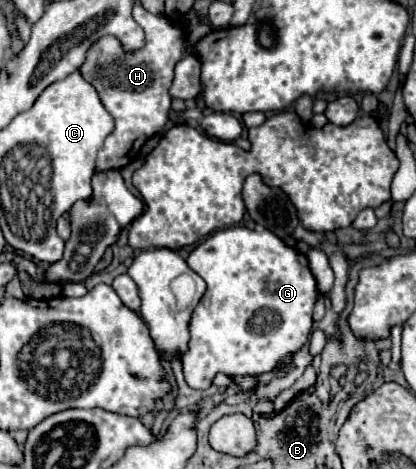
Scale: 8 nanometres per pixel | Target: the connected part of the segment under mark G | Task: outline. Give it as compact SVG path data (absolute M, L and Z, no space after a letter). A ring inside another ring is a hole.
M232 226L210 234L198 244L186 264L206 282L206 292L192 312L188 330L188 350L182 354L182 370L190 388L206 390L218 372L232 376L240 374L266 374L282 364L288 354L300 352L312 330L312 310L318 298L316 278L310 272L308 258L298 248L284 244L270 230L248 230Z

